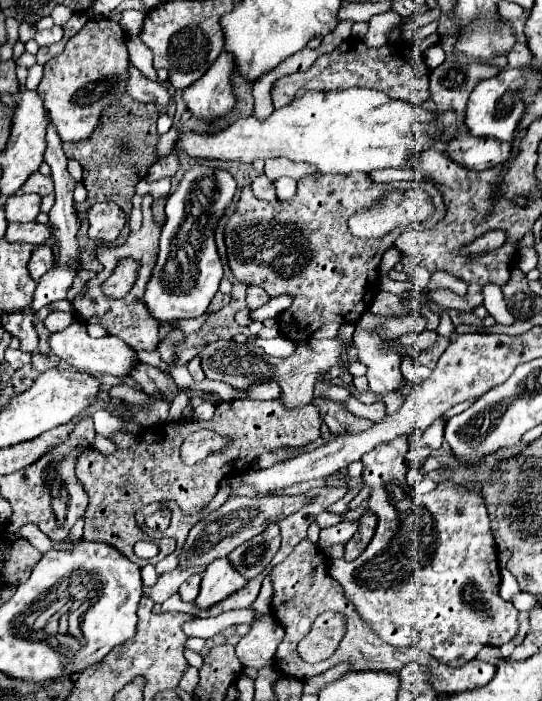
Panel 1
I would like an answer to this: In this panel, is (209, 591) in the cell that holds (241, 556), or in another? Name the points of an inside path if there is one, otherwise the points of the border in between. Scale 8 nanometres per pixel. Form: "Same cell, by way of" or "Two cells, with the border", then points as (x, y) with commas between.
Two cells, with the border (228, 556), (231, 561), (231, 566), (234, 566), (235, 570), (238, 570), (247, 580)

